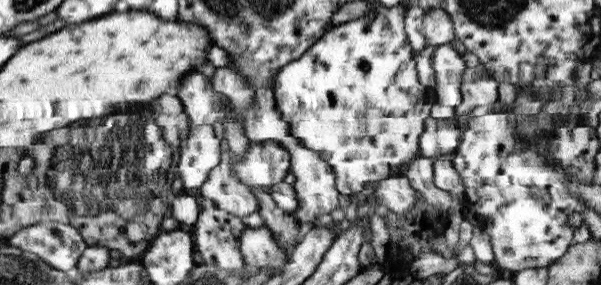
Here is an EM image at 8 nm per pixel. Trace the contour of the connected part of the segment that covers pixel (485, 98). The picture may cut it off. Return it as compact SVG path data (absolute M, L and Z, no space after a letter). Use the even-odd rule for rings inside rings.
M477 76L471 82L461 82L461 101L453 108L453 116L465 120L476 106L497 103L497 83L489 76Z

